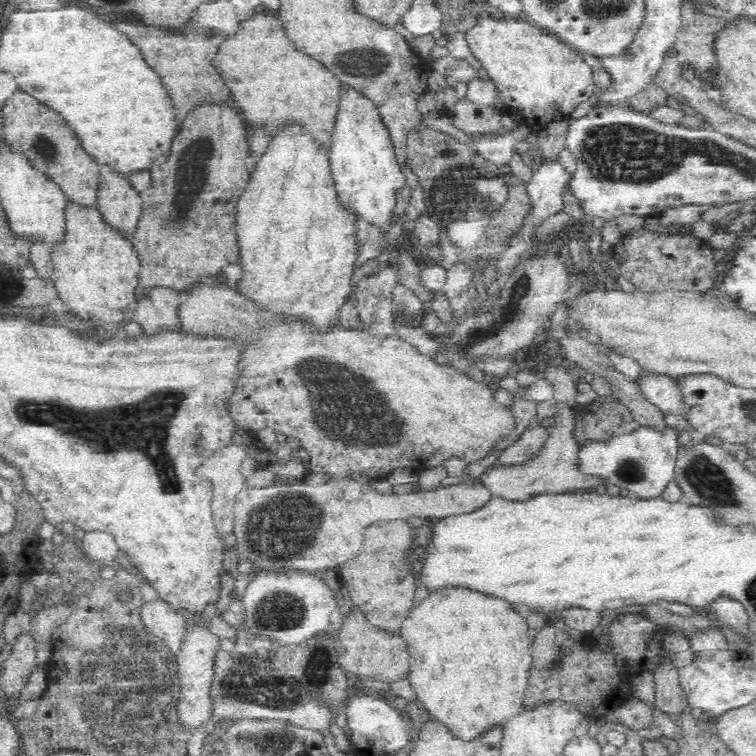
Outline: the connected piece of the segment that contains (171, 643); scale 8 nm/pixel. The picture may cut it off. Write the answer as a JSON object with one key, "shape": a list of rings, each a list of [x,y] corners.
{"shape":[[[157,598],[154,602],[143,604],[141,618],[147,630],[162,638],[172,653],[177,654],[181,650],[190,620],[187,616],[172,609],[165,600]]]}

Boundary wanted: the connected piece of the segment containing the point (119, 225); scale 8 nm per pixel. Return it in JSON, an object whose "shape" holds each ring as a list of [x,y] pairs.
{"shape":[[[106,165],[99,172],[96,205],[103,219],[132,239],[142,212],[142,198],[127,176]]]}

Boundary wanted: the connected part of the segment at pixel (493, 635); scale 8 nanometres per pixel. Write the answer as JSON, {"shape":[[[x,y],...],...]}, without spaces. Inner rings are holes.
{"shape":[[[444,588],[440,592],[430,594],[426,600],[422,600],[416,608],[410,610],[408,618],[402,624],[400,635],[406,638],[405,642],[407,643],[410,660],[408,680],[415,690],[417,703],[426,717],[434,718],[436,721],[444,723],[456,738],[474,740],[474,738],[478,738],[478,734],[482,734],[490,726],[502,725],[508,716],[512,718],[522,710],[522,698],[524,698],[524,690],[528,686],[528,670],[532,666],[531,640],[528,637],[526,618],[520,616],[506,600],[494,598],[494,596],[476,592],[476,590],[468,590],[468,588]]]}

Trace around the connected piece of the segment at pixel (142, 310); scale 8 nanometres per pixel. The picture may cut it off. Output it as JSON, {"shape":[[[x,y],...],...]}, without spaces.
{"shape":[[[166,287],[149,289],[148,293],[149,297],[133,305],[132,310],[136,312],[130,314],[131,319],[141,326],[142,334],[149,337],[162,331],[182,332],[179,306],[185,295]]]}

